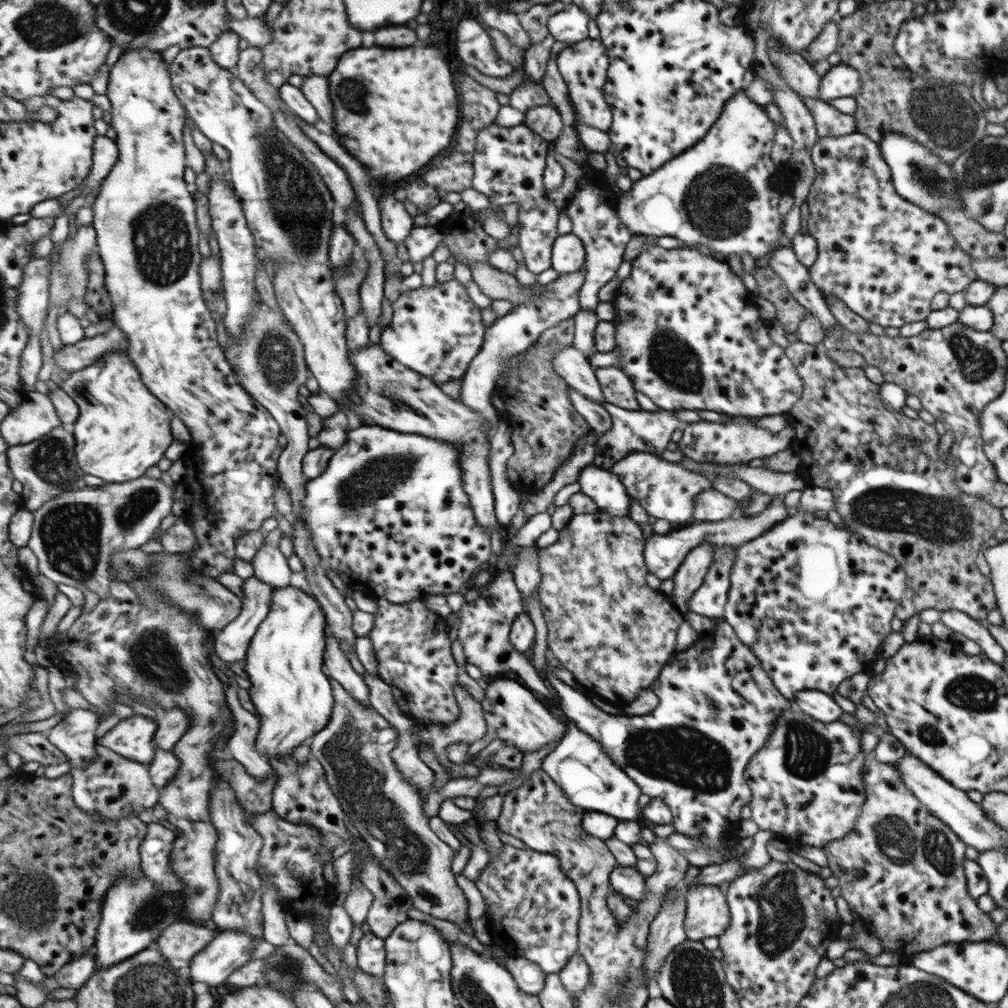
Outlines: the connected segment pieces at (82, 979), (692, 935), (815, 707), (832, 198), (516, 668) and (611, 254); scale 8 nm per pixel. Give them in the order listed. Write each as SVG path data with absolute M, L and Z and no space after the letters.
M94 947L92 951L85 952L85 954L76 958L68 964L67 967L61 971L57 978L62 983L64 988L74 988L80 990L80 988L86 986L97 972L97 949Z
M716 885L694 886L686 894L684 930L687 940L720 937L730 924L726 896Z
M820 689L800 691L794 696L794 701L805 713L822 723L837 721L844 711L834 701L831 693Z
M858 131L844 136L820 137L820 143L816 143L815 148L812 150L812 157L820 176L815 183L812 183L810 198L807 199L809 206L807 227L808 233L816 242L818 255L814 264L809 267L809 273L812 282L818 286L825 299L834 296L834 298L842 300L850 310L853 310L868 322L875 322L884 328L886 326L888 328L890 326L900 328L904 324L910 324L910 322L925 321L927 316L931 314L932 300L939 292L947 292L949 295L955 292L963 292L967 290L971 283L975 282L977 278L974 261L969 253L960 248L958 241L951 235L950 226L940 216L929 213L914 202L907 200L906 197L900 196L893 186L894 178L891 176L890 167L882 158L882 152L880 152L880 146L877 142L870 140L868 136Z
M506 570L485 585L469 588L464 596L464 604L459 610L461 622L457 639L463 647L466 662L478 666L485 677L488 674L514 672L524 680L524 685L531 691L552 697L552 689L545 679L537 674L532 660L512 646L511 627L515 619L526 612L526 604L515 583L514 573Z
M588 161L581 166L584 173L580 178L580 183L578 183L578 189L572 193L564 209L573 224L571 233L576 234L582 240L586 250L583 268L587 273L587 280L580 290L582 310L595 312L599 303L599 292L606 283L610 283L618 274L624 262L627 244L631 242L632 237L630 230L624 225L624 221L620 219L619 214L616 214L616 206L612 204L612 198L610 198L614 192L600 190L600 188L590 184L590 180L596 178L594 172L600 172L600 170L588 166Z

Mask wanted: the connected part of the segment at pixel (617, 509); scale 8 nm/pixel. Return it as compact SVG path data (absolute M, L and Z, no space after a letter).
M592 464L586 466L577 479L581 492L590 497L600 511L612 516L631 514L632 500L620 478L608 469L600 469Z

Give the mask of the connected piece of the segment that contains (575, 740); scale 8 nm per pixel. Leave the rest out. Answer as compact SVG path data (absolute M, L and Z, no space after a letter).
M568 720L567 724L560 744L543 758L540 768L563 788L572 804L588 811L614 816L619 820L638 821L638 798L642 796L639 785L611 759L598 741L576 727L572 721Z

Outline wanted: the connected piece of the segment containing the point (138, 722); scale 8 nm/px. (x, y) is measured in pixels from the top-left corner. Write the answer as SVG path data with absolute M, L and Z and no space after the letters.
M135 714L108 731L101 744L130 760L149 765L156 758L158 751L155 739L159 724L160 720Z

